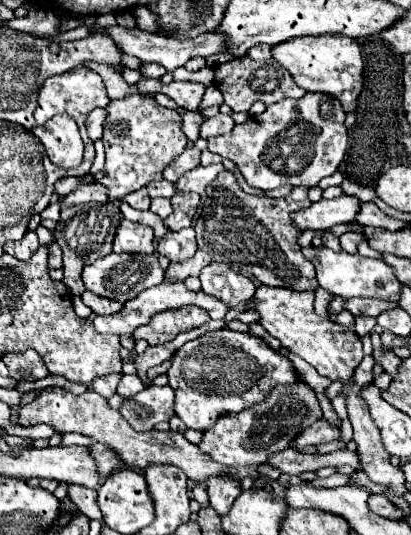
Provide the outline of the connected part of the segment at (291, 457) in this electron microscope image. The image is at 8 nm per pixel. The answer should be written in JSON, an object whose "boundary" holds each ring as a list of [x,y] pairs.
{"boundary":[[[287,448],[277,456],[271,456],[267,464],[291,476],[301,476],[305,472],[317,472],[319,468],[325,466],[343,466],[343,464],[351,464],[355,470],[359,470],[357,454],[351,450],[339,450],[333,454],[303,454],[297,452],[295,448]]]}

